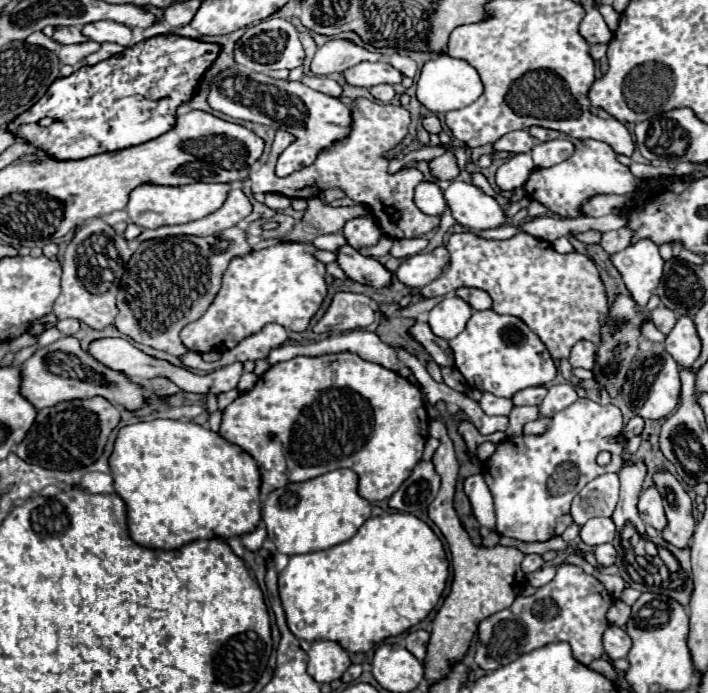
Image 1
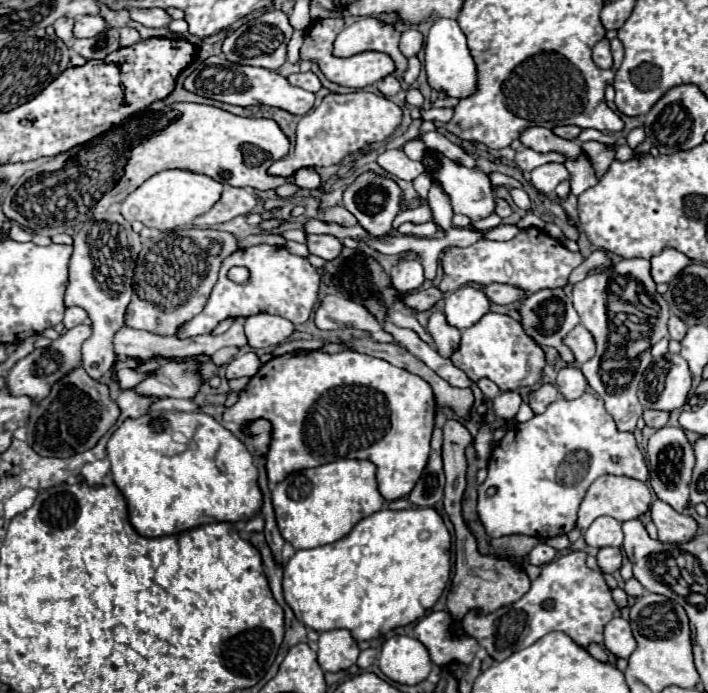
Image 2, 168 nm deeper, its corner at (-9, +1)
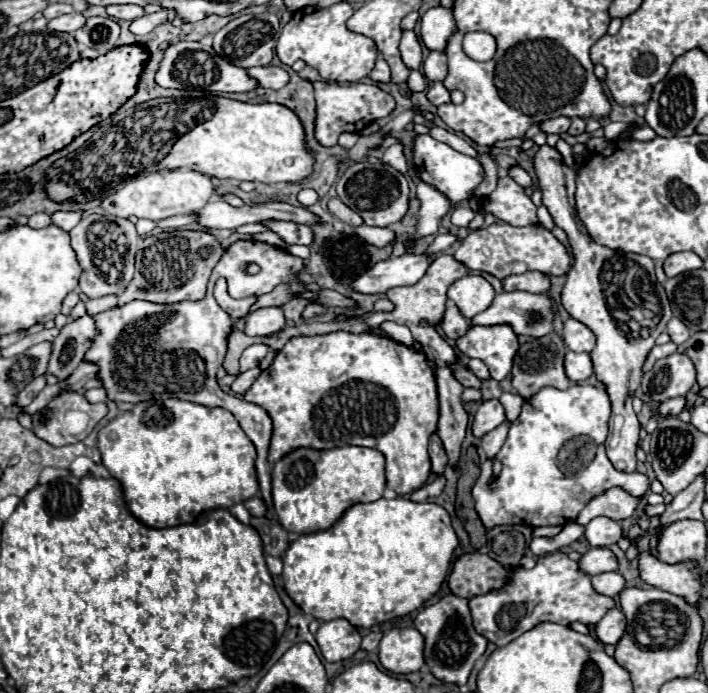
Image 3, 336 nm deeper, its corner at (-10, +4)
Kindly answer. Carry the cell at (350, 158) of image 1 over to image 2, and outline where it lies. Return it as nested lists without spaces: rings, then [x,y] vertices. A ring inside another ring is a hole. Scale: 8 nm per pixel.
[[[368,91],[354,93],[328,93],[318,107],[306,113],[296,129],[296,151],[276,161],[268,171],[270,175],[292,175],[300,167],[328,167],[340,163],[348,153],[358,151],[374,141],[384,141],[402,121],[402,109],[386,97]]]

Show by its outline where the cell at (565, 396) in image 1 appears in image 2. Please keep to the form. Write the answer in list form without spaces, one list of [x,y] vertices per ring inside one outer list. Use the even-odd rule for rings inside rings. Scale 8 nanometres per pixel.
[[[566,365],[558,371],[558,377],[556,377],[556,387],[560,389],[560,393],[566,397],[566,399],[576,399],[578,395],[582,395],[586,391],[586,377],[582,375],[580,367],[576,365]]]

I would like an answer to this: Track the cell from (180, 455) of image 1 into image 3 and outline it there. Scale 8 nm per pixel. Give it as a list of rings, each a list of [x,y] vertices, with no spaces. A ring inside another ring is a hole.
[[[167,398],[167,400],[155,400],[155,402],[141,402],[135,404],[133,410],[119,414],[115,420],[111,420],[105,428],[101,428],[99,438],[97,438],[97,446],[103,458],[105,468],[109,470],[109,474],[113,478],[117,478],[123,486],[123,494],[125,494],[125,502],[131,510],[131,514],[143,522],[149,528],[169,528],[169,526],[181,526],[181,524],[189,524],[193,522],[199,514],[207,512],[207,510],[215,510],[215,508],[231,508],[235,504],[247,502],[249,498],[259,494],[259,482],[257,482],[257,474],[255,474],[255,446],[251,444],[249,436],[243,432],[243,428],[239,426],[239,422],[235,420],[235,416],[223,408],[207,408],[201,404],[193,404],[193,402],[183,402],[177,398]]]

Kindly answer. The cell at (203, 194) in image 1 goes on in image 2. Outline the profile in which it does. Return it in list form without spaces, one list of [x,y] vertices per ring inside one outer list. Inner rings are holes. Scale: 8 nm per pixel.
[[[168,169],[158,175],[146,179],[140,187],[136,187],[122,203],[120,213],[126,221],[142,221],[146,227],[154,227],[160,231],[172,231],[192,223],[194,217],[206,213],[222,195],[222,185],[208,175],[184,171],[184,169]]]

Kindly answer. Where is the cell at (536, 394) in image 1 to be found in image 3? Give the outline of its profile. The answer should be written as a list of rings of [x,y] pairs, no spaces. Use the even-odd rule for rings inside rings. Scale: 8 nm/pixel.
[[[497,398],[493,400],[485,400],[481,402],[475,420],[473,420],[473,434],[477,438],[481,438],[483,434],[487,434],[489,430],[497,428],[501,422],[505,422],[505,412],[503,412],[503,404],[499,404]]]

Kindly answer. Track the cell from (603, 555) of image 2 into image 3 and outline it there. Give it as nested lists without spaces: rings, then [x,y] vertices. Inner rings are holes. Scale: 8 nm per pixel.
[[[591,548],[581,556],[579,564],[581,564],[581,570],[587,572],[589,576],[617,570],[617,558],[609,548]]]

